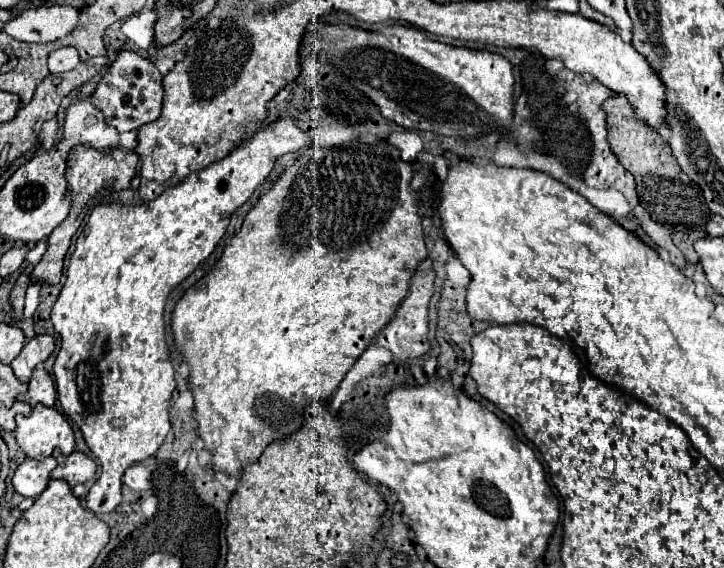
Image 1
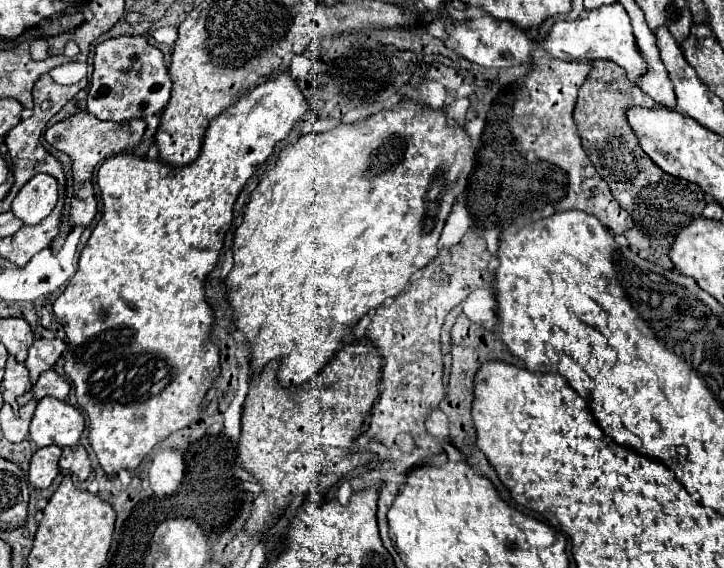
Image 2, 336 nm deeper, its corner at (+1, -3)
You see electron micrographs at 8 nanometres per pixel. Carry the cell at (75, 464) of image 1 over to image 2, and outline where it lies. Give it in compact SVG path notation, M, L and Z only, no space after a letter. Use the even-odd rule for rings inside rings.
M77 445L75 449L65 447L63 455L61 455L61 461L59 461L59 467L65 469L67 473L75 475L79 481L85 481L91 473L91 463L89 463L87 449L83 445Z

